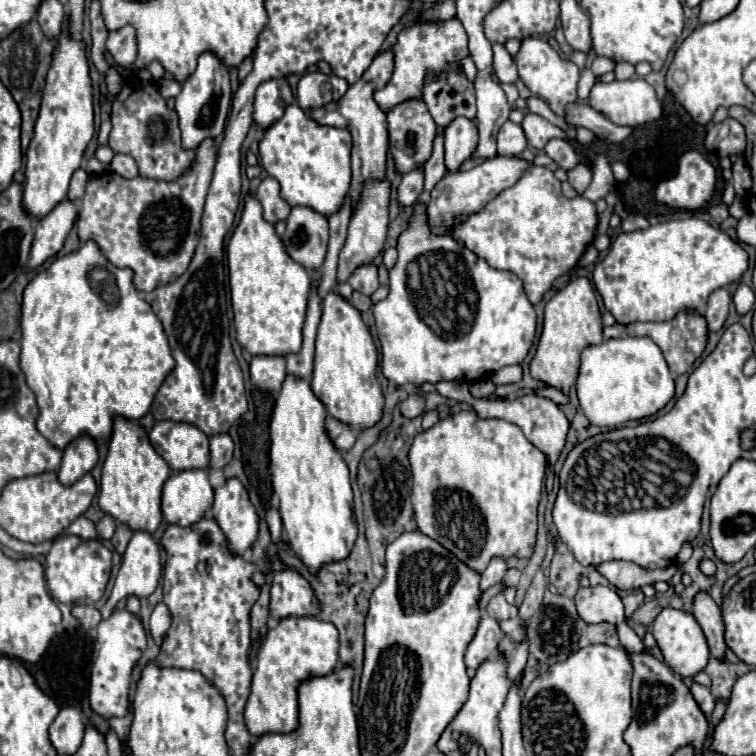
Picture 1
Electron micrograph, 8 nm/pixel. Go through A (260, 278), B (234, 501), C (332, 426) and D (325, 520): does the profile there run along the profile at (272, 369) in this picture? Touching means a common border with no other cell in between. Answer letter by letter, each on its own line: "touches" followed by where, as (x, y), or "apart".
A: touches (270, 355)
B: apart
C: apart
D: touches (281, 385)

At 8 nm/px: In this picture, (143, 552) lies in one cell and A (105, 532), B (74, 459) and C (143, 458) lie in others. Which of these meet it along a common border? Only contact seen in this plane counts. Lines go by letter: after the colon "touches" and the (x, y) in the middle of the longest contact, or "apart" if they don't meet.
A: apart
B: apart
C: touches (142, 531)

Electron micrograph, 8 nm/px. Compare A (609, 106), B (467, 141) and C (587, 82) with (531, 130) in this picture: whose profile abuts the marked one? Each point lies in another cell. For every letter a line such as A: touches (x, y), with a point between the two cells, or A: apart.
A: apart
B: apart
C: apart

